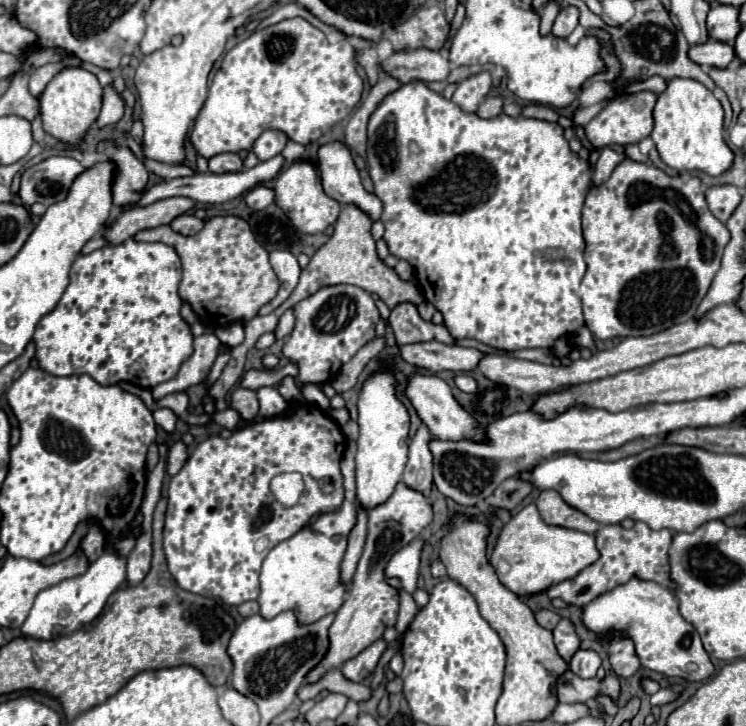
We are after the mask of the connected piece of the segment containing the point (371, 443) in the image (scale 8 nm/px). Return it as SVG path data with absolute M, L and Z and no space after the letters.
M386 360L382 362L380 372L372 372L360 390L358 398L358 452L356 452L356 500L362 508L370 510L386 502L402 478L406 460L408 460L408 428L410 414L404 402L398 398L396 378Z

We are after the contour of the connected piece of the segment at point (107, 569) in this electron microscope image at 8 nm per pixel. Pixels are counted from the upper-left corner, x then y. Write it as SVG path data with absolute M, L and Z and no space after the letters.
M104 552L96 562L90 564L86 574L62 580L42 590L36 596L26 622L22 624L22 634L38 640L52 640L54 636L58 638L74 630L80 630L82 626L90 624L94 618L100 616L100 610L104 608L108 596L116 588L120 588L124 580L126 580L126 558L112 552Z

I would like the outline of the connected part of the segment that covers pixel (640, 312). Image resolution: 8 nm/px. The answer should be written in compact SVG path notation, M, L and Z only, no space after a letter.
M630 158L618 164L602 186L590 188L582 208L582 232L586 244L586 274L582 280L584 320L598 340L650 336L692 320L720 268L724 246L730 240L728 228L708 210L698 178L684 182L680 176L668 176L656 166Z

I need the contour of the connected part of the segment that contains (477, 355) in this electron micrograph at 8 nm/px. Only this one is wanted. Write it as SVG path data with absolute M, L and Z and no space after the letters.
M420 342L400 346L400 356L402 360L418 368L426 368L430 372L470 372L478 368L478 362L486 356L486 352L480 352L476 348L450 346L442 342Z

